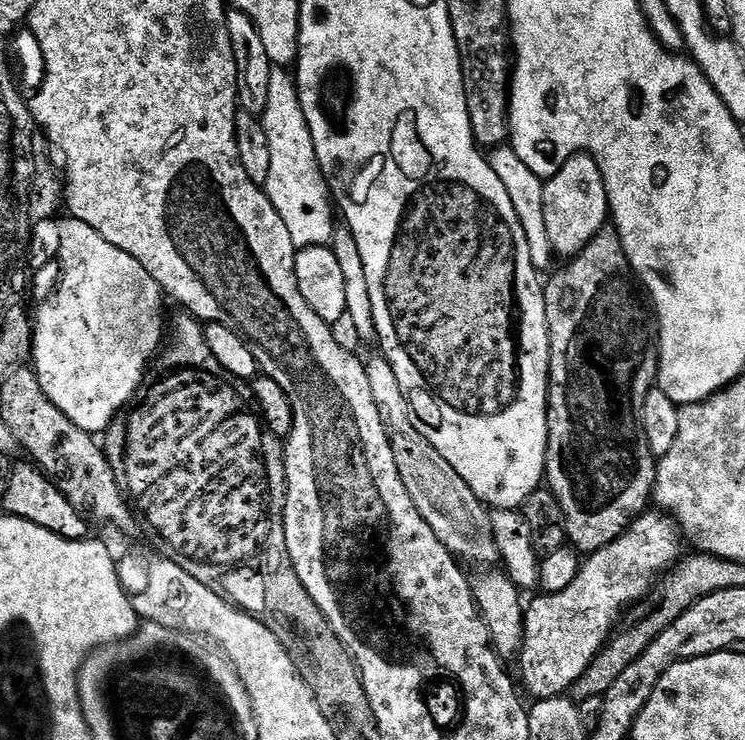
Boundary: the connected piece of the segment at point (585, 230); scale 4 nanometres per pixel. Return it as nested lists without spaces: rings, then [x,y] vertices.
[[[576,153],[566,163],[559,165],[555,175],[543,185],[544,224],[549,236],[554,236],[555,244],[567,244],[571,249],[580,250],[580,244],[586,237],[594,238],[597,229],[610,214],[604,176],[596,160],[587,153]]]

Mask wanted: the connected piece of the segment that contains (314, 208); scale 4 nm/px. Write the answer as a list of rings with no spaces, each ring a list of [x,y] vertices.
[[[275,71],[268,87],[268,102],[262,114],[262,123],[270,150],[270,170],[264,185],[277,214],[286,223],[291,241],[296,248],[325,247],[336,229],[332,222],[330,202],[322,176],[316,142],[308,128],[304,110],[300,107],[299,93],[285,71]]]

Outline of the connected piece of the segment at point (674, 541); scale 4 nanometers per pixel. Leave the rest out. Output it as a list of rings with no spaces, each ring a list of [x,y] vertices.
[[[648,510],[637,516],[624,529],[624,534],[612,544],[591,553],[581,563],[580,572],[574,578],[574,582],[566,586],[566,590],[540,594],[532,605],[527,605],[523,613],[524,640],[521,642],[518,655],[521,680],[519,683],[522,688],[524,683],[523,691],[525,693],[528,691],[533,701],[552,700],[555,696],[564,696],[608,644],[614,632],[612,627],[619,622],[620,615],[635,600],[642,599],[651,590],[652,583],[656,580],[656,572],[667,573],[672,568],[671,564],[679,558],[680,540],[682,541],[679,527],[667,515],[652,511]]]

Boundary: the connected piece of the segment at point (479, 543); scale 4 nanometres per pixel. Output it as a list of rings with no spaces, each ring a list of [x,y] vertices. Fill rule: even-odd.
[[[376,354],[372,361],[367,361],[366,367],[374,402],[388,428],[388,441],[394,450],[394,462],[398,462],[398,474],[402,474],[402,486],[406,486],[406,494],[410,494],[418,514],[422,514],[430,530],[457,561],[465,565],[499,565],[501,558],[495,538],[492,537],[489,509],[456,473],[454,466],[450,466],[450,462],[446,462],[446,458],[442,458],[442,454],[434,450],[434,446],[430,446],[430,442],[426,442],[426,438],[422,438],[418,430],[414,430],[402,386],[398,386],[398,378],[383,355]]]

